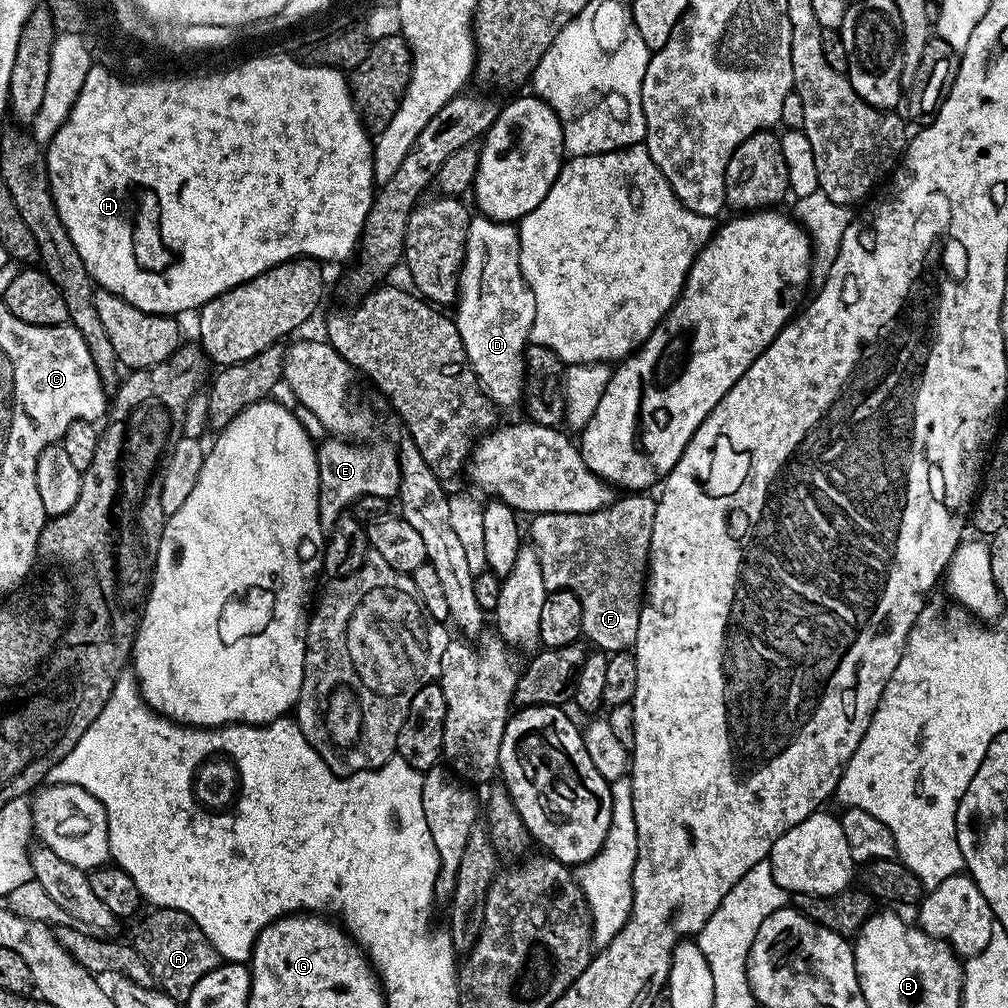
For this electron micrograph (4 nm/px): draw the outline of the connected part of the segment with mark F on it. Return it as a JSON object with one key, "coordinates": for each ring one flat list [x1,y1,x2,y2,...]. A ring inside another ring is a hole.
{"coordinates":[[628,494,625,500,586,514,542,512,531,517,530,542,538,550,542,582,549,592,573,592,582,602,583,639,609,654,627,652,636,643,657,501,655,495,648,495,652,494]]}

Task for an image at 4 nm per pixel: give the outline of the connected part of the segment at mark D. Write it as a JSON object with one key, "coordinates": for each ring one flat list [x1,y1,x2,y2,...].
{"coordinates":[[473,215,468,221,464,265,460,267,460,294,454,305,454,319,477,382,492,403,501,409,511,404,519,405,524,400,524,349,530,343,535,309,534,294,520,265,517,225,491,220,489,216]]}

